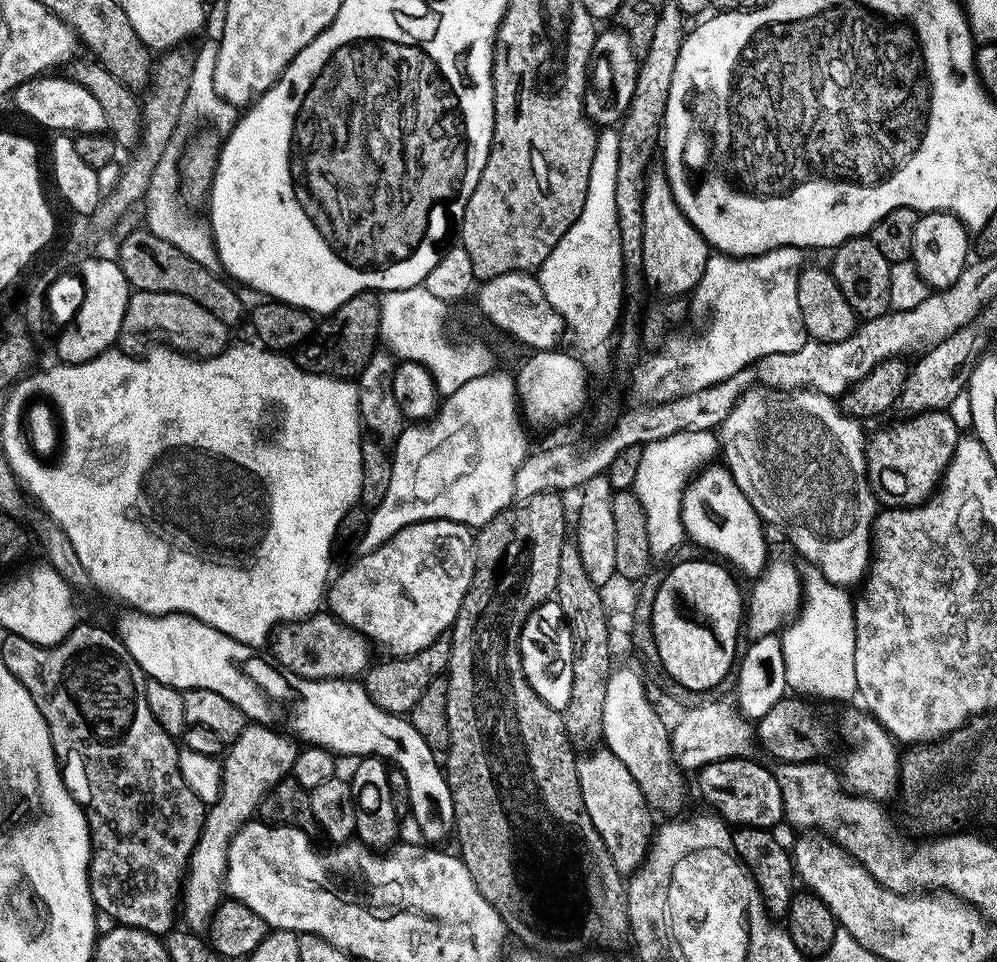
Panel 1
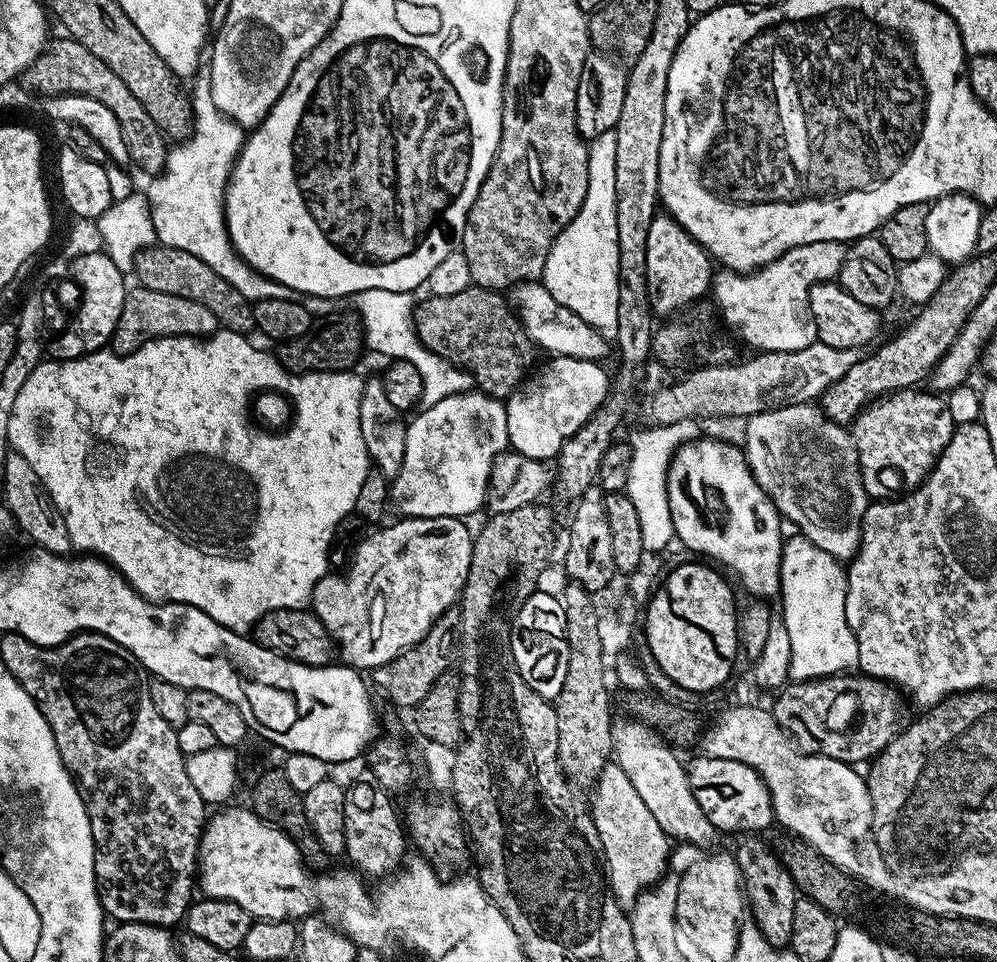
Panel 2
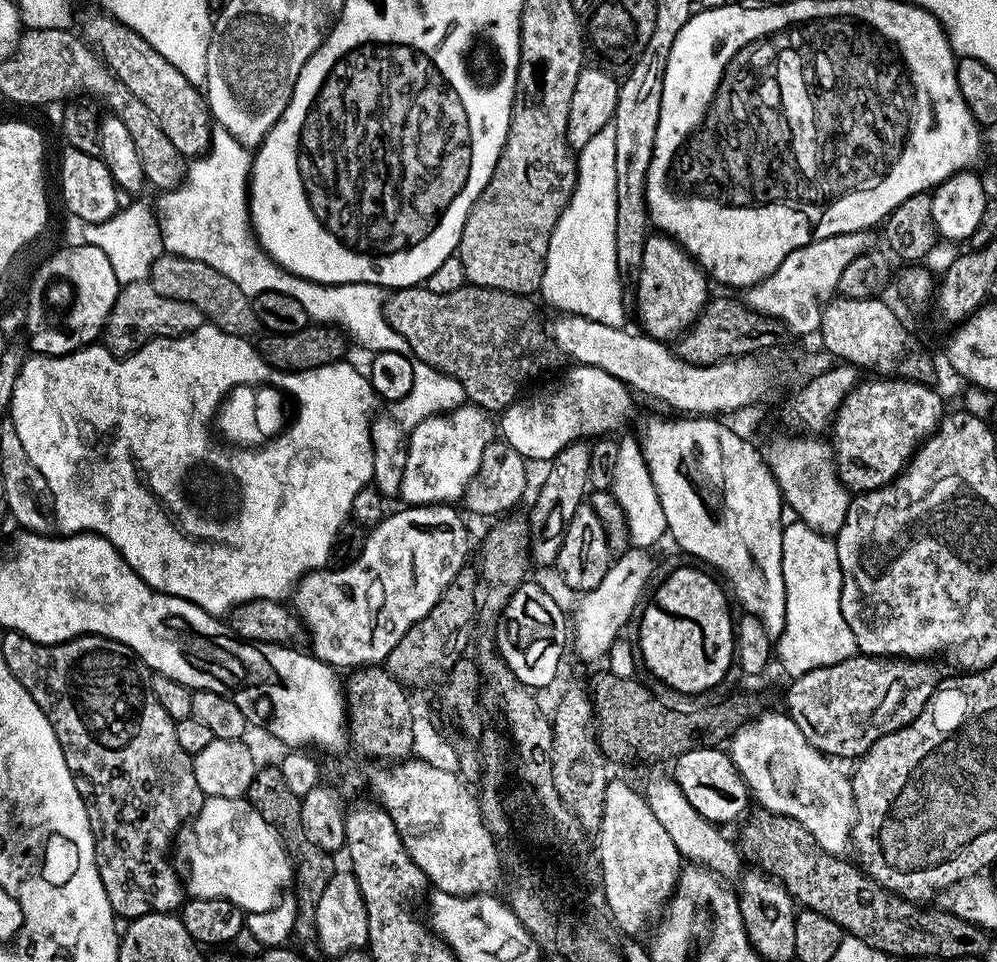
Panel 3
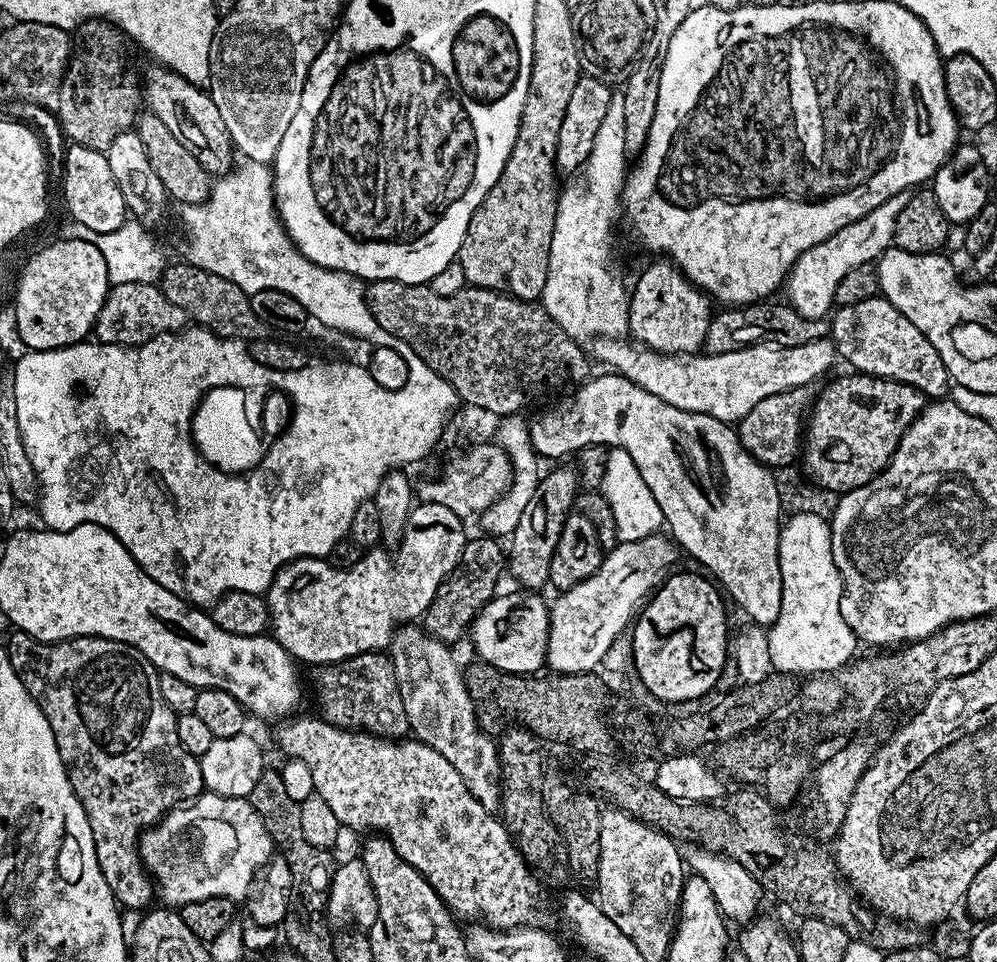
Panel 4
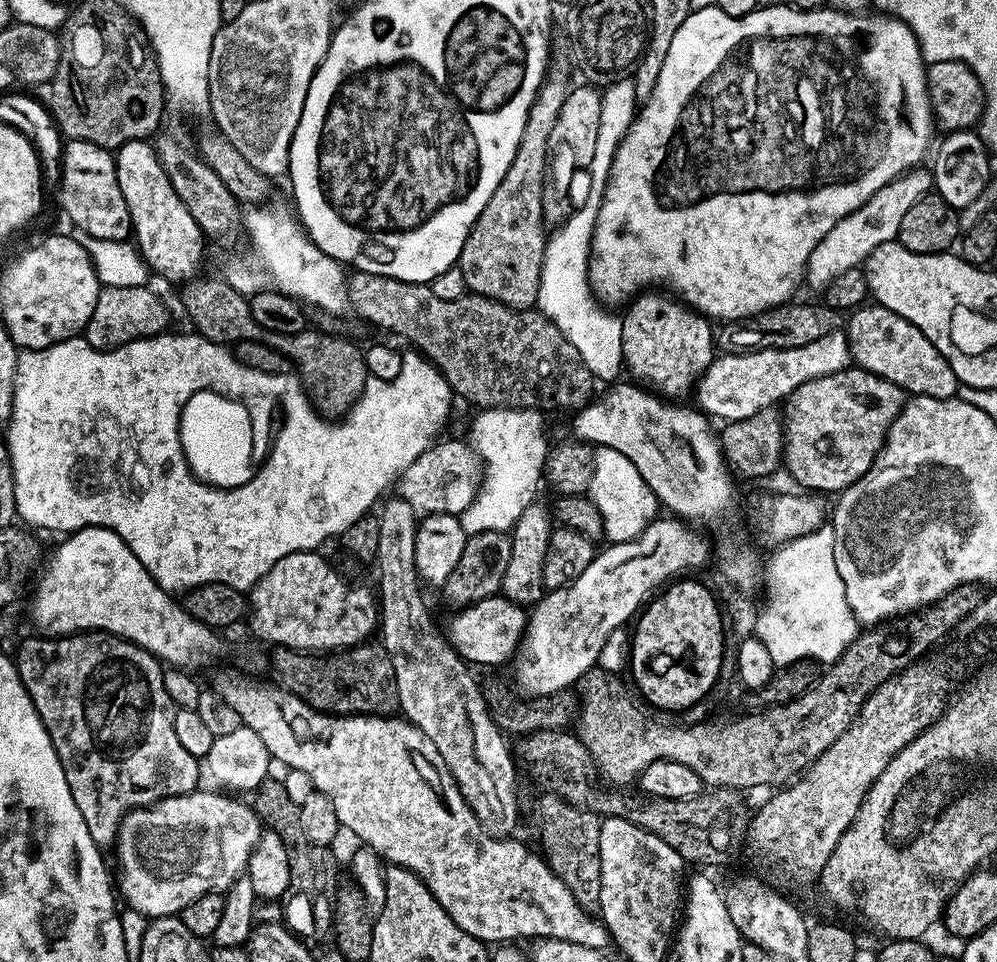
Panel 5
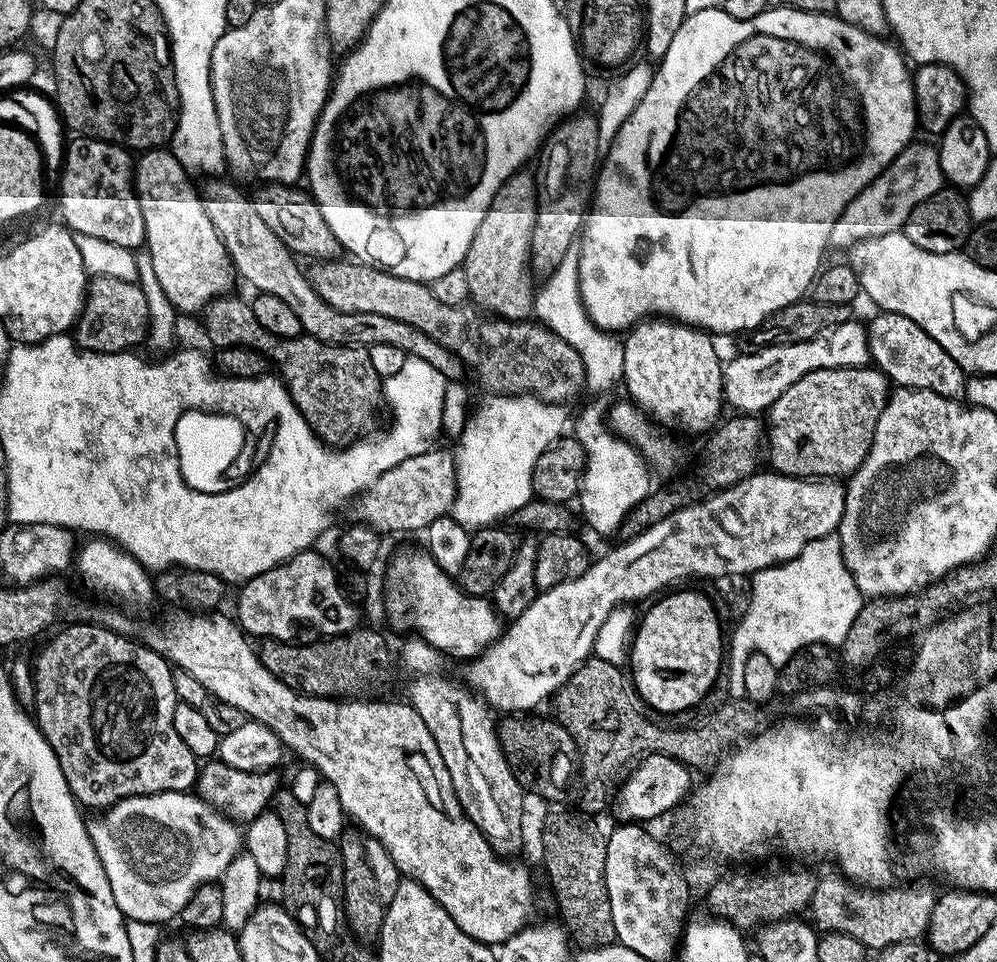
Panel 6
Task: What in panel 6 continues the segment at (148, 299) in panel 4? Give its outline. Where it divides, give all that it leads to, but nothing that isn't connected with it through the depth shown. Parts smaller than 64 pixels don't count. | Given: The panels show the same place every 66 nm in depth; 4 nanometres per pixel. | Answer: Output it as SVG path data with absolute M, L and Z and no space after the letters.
M91 277L84 308L74 325L74 339L85 352L122 352L144 344L149 332L150 300L137 282Z

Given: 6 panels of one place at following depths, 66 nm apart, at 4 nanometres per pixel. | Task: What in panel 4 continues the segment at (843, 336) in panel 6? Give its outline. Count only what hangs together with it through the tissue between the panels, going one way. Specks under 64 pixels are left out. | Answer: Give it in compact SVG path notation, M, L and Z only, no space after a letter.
M596 338L591 344L590 356L593 361L601 360L609 364L613 373L625 376L630 382L642 386L642 390L650 390L650 394L662 398L662 402L678 406L678 410L710 414L725 422L739 422L746 414L750 414L750 410L754 410L754 406L758 406L758 402L762 402L762 398L770 398L770 394L785 392L803 384L815 385L819 376L829 375L828 367L838 360L836 348L828 338L793 348L778 348L774 344L749 344L733 352L712 352L708 356L655 352L653 348L645 348L643 344L628 338Z

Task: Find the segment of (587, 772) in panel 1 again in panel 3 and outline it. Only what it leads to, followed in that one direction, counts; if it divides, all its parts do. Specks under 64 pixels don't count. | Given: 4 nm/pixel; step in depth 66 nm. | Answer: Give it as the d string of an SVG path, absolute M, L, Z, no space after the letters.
M616 779L606 790L598 839L600 883L607 915L608 912L612 915L613 922L624 934L640 934L636 932L642 931L663 913L676 891L682 871L680 851L674 846L670 834L666 834L662 822L654 818L654 810L650 810L647 799Z

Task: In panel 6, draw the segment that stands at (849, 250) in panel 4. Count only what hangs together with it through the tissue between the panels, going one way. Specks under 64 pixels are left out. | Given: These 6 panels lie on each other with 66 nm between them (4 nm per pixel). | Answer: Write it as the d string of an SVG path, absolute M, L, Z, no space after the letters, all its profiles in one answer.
M919 142L909 144L888 169L880 172L872 183L847 204L846 210L839 216L838 222L831 230L829 245L833 249L850 250L866 238L901 231L911 210L926 198L930 198L931 194L940 192L945 182L937 149L933 145L930 147Z

